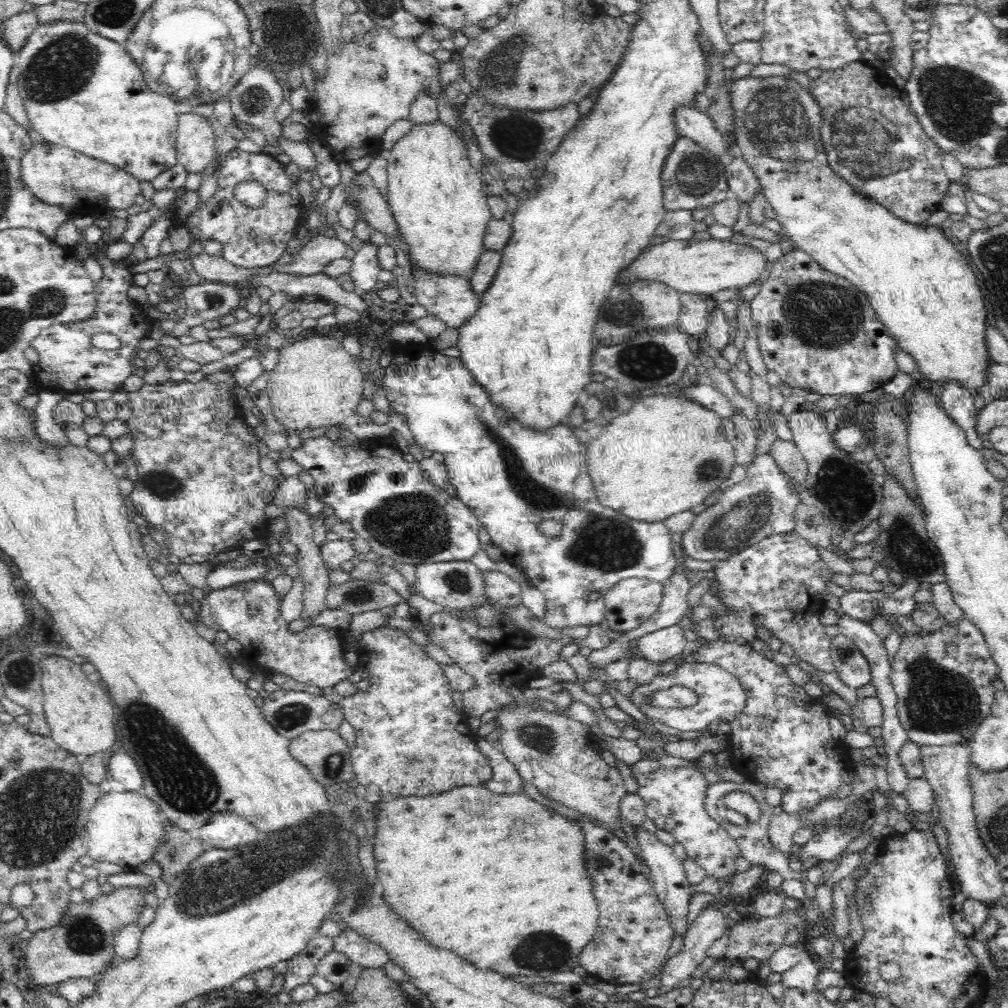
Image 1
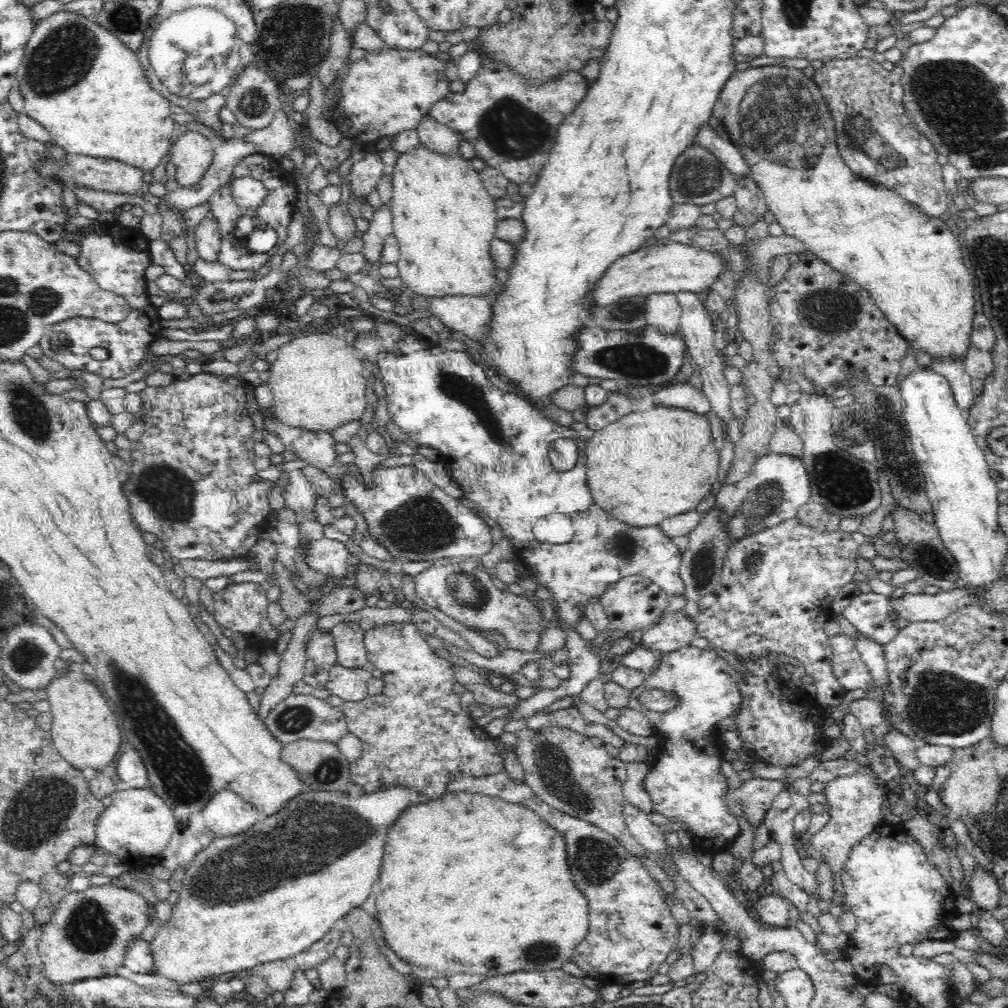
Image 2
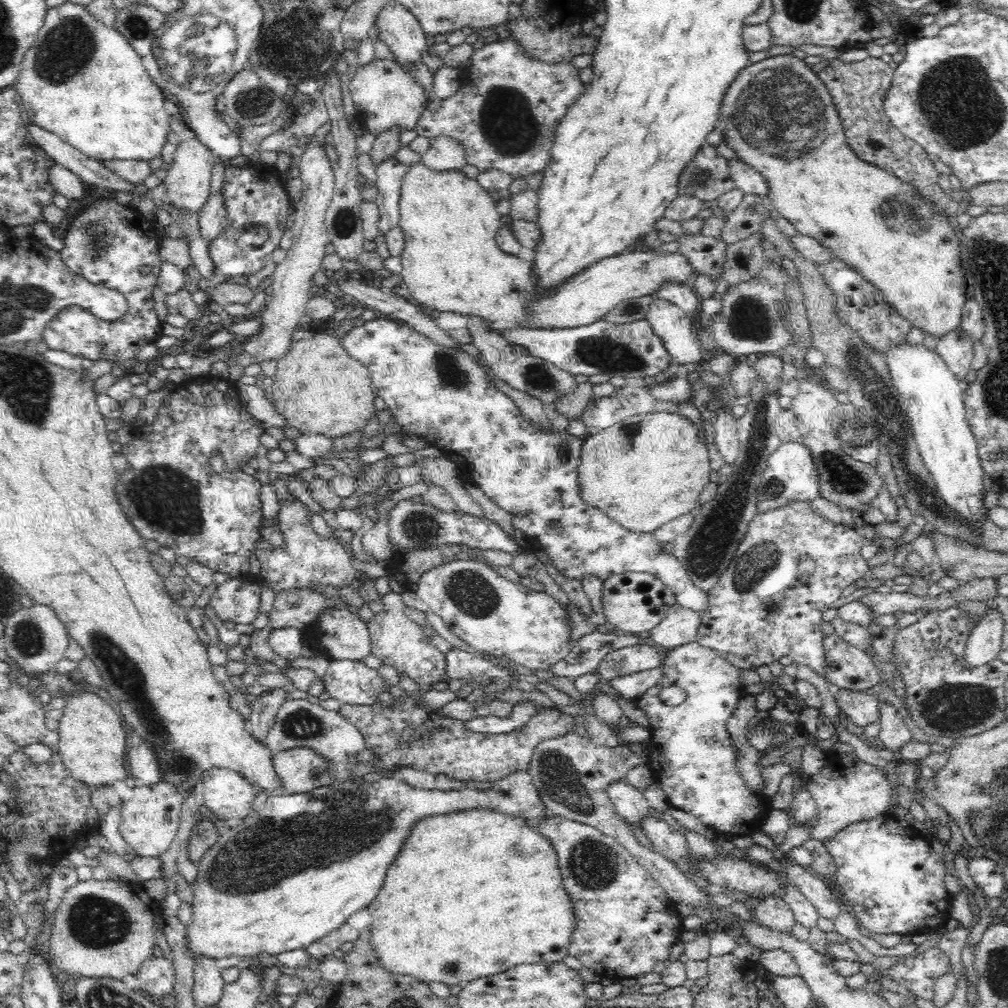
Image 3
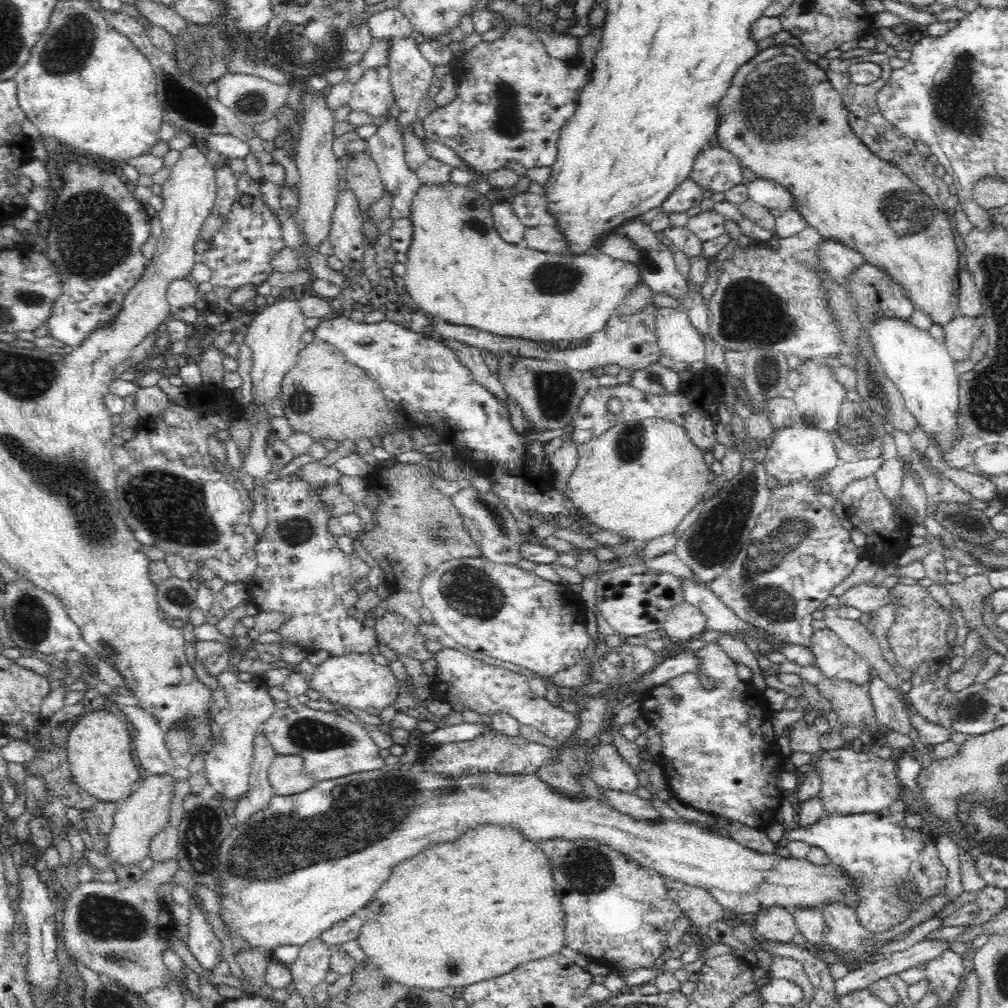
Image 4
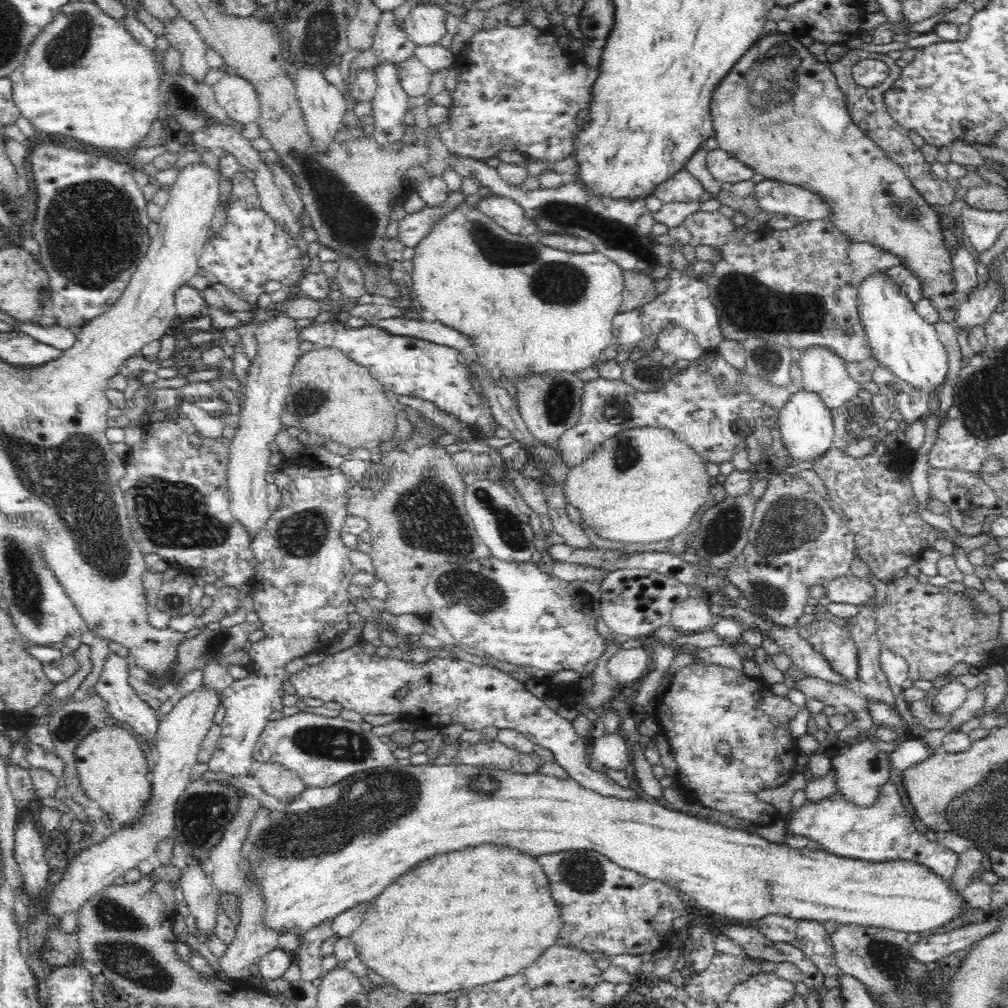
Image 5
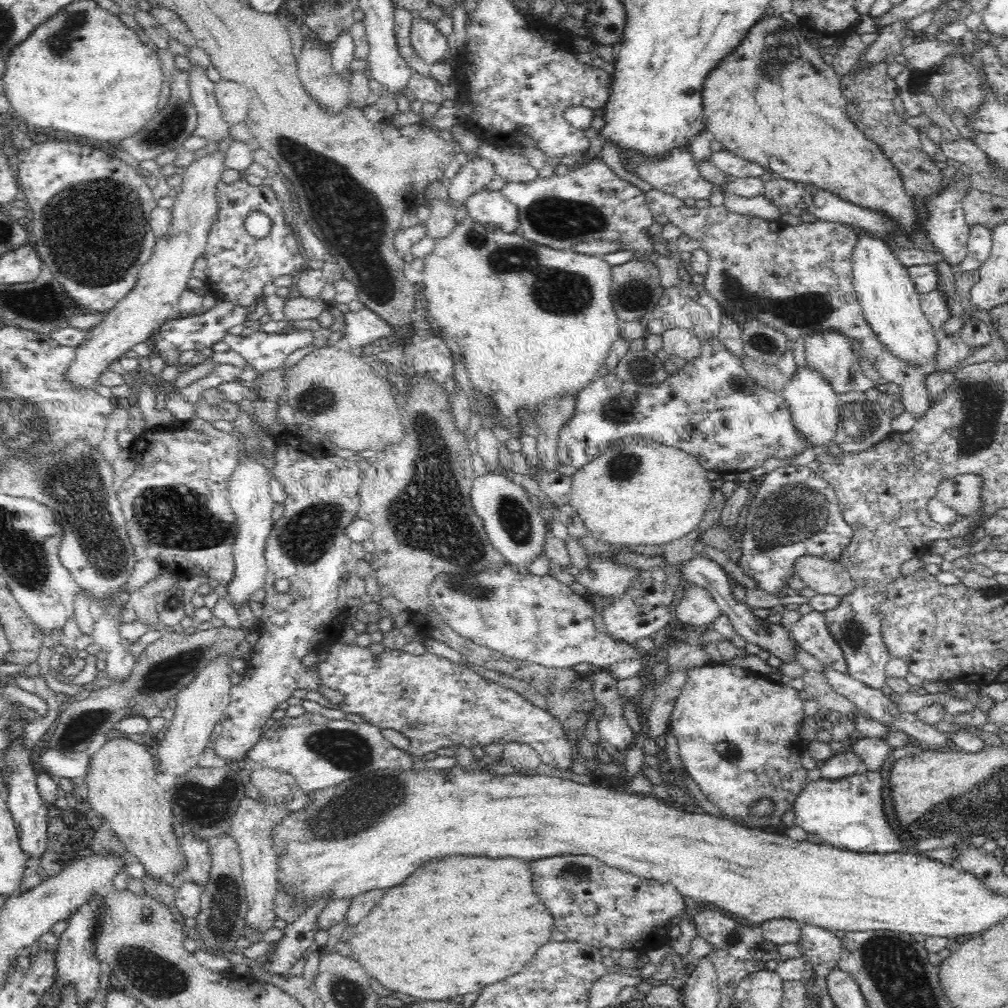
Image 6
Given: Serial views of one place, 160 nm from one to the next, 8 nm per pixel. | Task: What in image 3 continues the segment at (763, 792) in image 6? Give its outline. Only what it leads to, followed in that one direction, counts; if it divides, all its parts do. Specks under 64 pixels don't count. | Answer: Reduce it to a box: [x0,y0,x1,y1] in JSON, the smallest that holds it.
[636,642,773,835]

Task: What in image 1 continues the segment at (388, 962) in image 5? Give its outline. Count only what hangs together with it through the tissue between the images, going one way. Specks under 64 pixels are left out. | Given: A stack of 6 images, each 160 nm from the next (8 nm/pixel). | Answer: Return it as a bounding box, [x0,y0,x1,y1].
[373,786,599,976]

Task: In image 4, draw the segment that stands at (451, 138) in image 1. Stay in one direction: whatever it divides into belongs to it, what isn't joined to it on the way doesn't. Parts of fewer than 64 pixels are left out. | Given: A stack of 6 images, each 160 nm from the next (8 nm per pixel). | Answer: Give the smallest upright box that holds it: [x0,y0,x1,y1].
[402,182,641,348]

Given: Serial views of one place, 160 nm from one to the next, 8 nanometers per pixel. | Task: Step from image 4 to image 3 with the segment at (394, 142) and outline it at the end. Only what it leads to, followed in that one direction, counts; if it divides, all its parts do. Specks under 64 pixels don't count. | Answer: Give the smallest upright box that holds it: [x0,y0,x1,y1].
[375,156,409,236]

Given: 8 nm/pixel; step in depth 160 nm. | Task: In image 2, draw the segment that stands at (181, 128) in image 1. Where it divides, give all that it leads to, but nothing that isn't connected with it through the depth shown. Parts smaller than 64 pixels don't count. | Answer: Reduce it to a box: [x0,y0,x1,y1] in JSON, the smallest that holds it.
[170,131,215,188]

